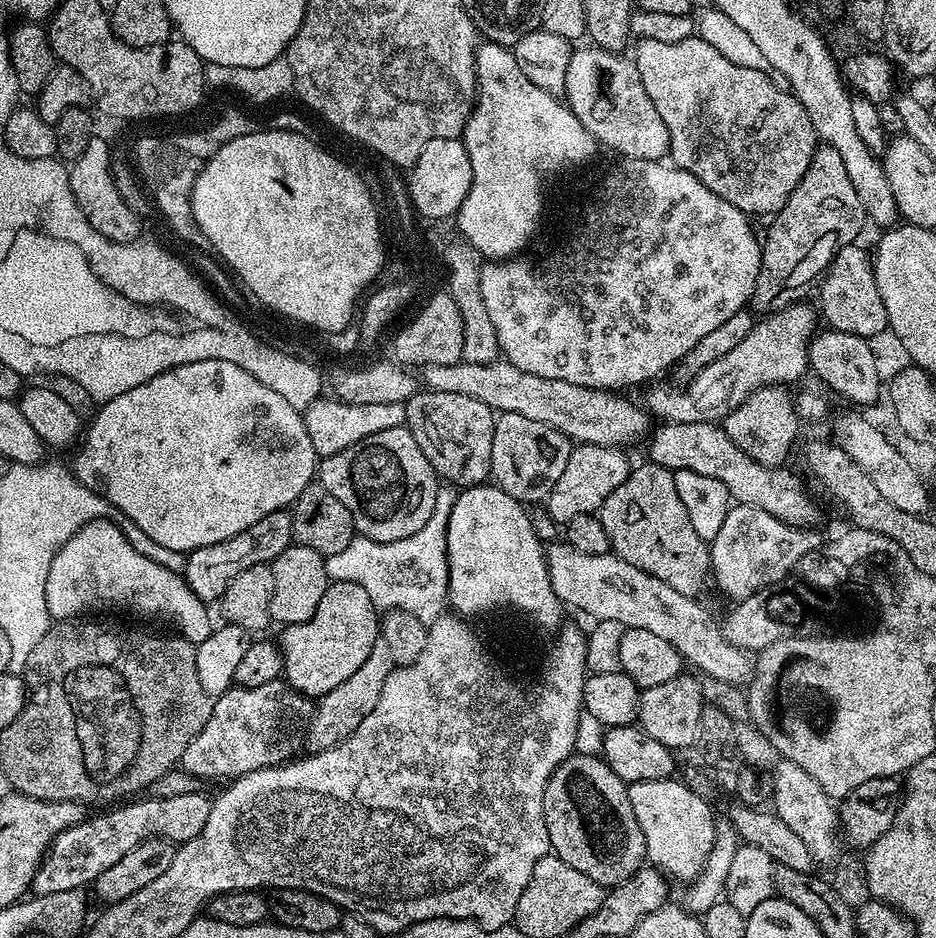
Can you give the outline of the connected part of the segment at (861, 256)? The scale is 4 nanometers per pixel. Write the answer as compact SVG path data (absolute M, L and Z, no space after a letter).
M859 243L837 247L828 271L823 273L820 284L820 304L818 312L829 329L834 332L845 332L865 338L873 338L879 332L887 333L888 315L878 294L878 282L872 269L873 257Z

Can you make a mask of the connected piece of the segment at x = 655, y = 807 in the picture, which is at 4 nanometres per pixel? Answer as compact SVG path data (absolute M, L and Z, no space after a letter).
M667 780L634 782L628 785L630 806L634 806L634 818L642 826L644 854L647 863L673 881L691 882L706 866L706 858L714 846L717 817L705 797L687 783Z

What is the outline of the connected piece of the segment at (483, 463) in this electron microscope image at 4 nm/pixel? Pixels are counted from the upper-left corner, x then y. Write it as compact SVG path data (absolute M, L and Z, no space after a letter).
M418 390L404 405L404 419L410 434L414 434L414 442L426 454L430 466L441 481L463 490L475 484L483 484L491 477L492 459L490 450L494 446L494 426L496 416L494 409L486 406L486 402L478 402L478 398L466 398L466 394L442 394L431 390Z

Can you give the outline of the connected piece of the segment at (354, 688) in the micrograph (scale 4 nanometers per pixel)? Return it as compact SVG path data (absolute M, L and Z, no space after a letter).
M383 638L376 640L374 650L370 650L366 662L362 662L362 666L358 666L358 670L354 670L354 674L350 674L350 678L346 678L346 682L334 686L334 690L319 697L312 713L312 722L306 741L307 751L314 753L330 750L336 744L343 742L350 734L354 734L354 730L358 730L362 718L366 718L366 714L370 714L370 710L374 710L374 706L378 706L382 686L386 686L386 678L390 678L393 667L390 646L386 646Z

